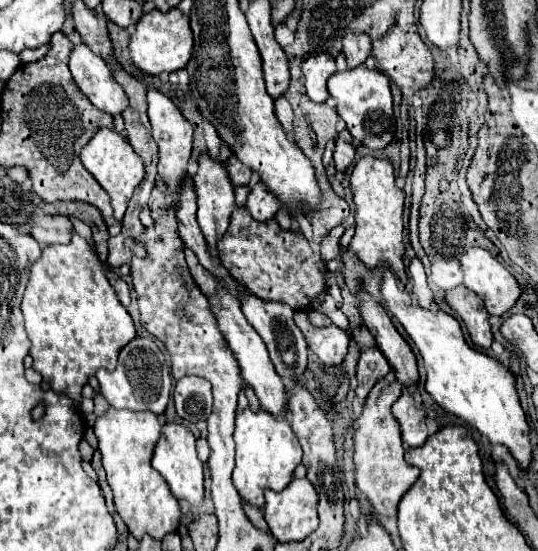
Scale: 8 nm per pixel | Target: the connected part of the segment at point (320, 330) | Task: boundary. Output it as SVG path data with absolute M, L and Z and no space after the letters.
M298 311L294 315L294 321L304 333L310 351L314 351L326 367L334 367L344 361L350 343L350 335L346 331L342 331L334 323L328 327L314 327L310 325L308 315L304 311Z

